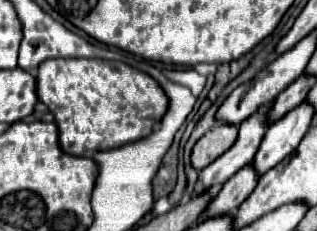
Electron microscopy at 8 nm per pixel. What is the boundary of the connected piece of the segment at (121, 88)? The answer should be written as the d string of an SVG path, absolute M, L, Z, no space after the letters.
M46 59L38 67L36 93L54 113L60 147L68 155L84 155L88 149L116 149L148 137L168 111L168 97L154 77L106 59Z

